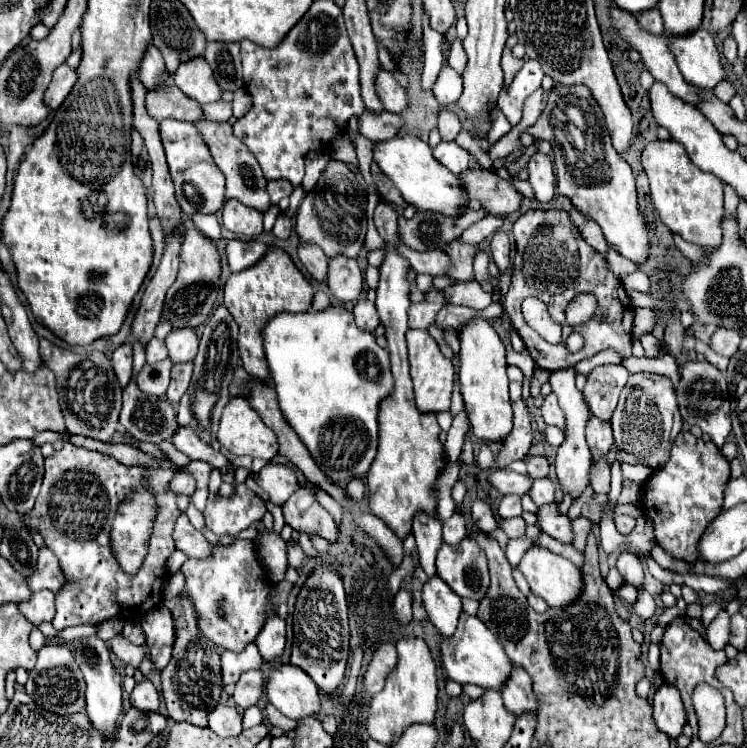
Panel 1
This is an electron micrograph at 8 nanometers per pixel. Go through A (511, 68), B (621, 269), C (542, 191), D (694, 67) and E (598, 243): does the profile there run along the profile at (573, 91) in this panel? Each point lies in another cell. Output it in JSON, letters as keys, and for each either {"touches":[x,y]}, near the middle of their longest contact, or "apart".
{"A":"apart","B":{"touches":[624,256]},"C":{"touches":[554,172]},"D":"apart","E":{"touches":[593,220]}}

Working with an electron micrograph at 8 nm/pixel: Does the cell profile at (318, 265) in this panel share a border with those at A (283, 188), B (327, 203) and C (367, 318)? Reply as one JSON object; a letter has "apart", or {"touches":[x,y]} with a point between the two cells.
{"A":"apart","B":{"touches":[317,246]},"C":"apart"}

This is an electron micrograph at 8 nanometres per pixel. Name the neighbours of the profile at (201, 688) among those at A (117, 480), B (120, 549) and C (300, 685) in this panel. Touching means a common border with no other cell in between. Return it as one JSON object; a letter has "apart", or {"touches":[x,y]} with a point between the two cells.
{"A":{"touches":[161,590]},"B":"apart","C":"apart"}

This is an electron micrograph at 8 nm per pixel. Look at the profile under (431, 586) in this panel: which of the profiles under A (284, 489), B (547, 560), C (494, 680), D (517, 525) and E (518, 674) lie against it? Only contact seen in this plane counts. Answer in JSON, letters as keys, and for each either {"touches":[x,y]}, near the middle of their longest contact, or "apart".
{"A":"apart","B":"apart","C":{"touches":[455,629]},"D":"apart","E":"apart"}

